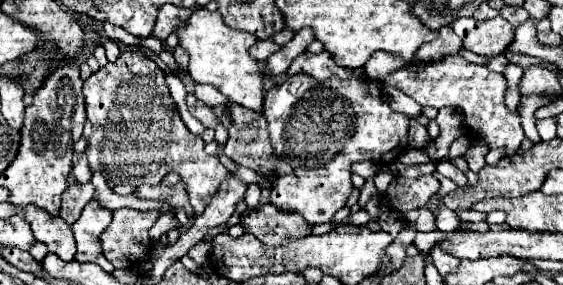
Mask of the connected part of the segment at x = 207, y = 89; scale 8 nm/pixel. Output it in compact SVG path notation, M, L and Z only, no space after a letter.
M196 85L194 95L196 95L202 103L206 103L208 107L216 107L216 105L228 103L228 99L226 99L216 87L212 87L212 85Z

